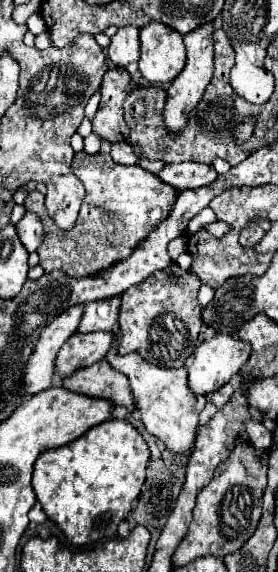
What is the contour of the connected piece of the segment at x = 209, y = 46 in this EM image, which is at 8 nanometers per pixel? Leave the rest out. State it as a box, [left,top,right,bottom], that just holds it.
[163,24,213,134]

